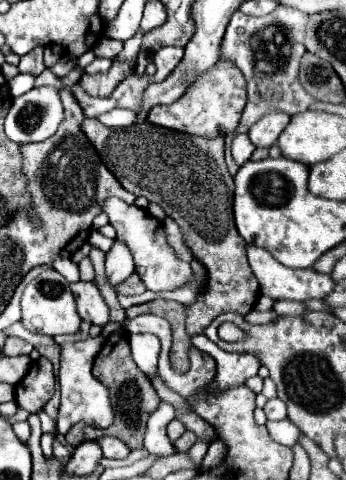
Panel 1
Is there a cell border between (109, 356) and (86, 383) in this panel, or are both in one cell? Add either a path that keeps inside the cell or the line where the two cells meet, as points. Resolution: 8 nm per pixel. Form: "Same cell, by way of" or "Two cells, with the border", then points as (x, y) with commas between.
Two cells, with the border (114, 412), (108, 389), (92, 374), (94, 360), (96, 359), (96, 356), (98, 356), (98, 354), (100, 353), (100, 350), (103, 348), (106, 338)

